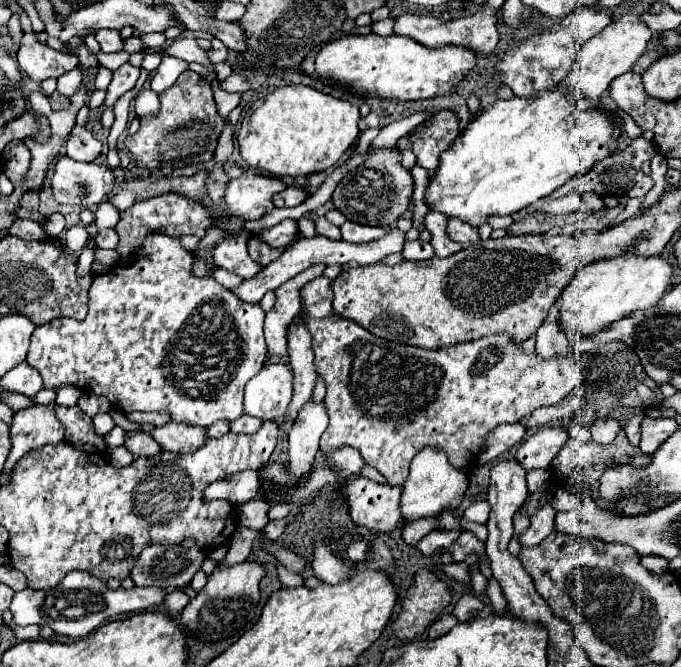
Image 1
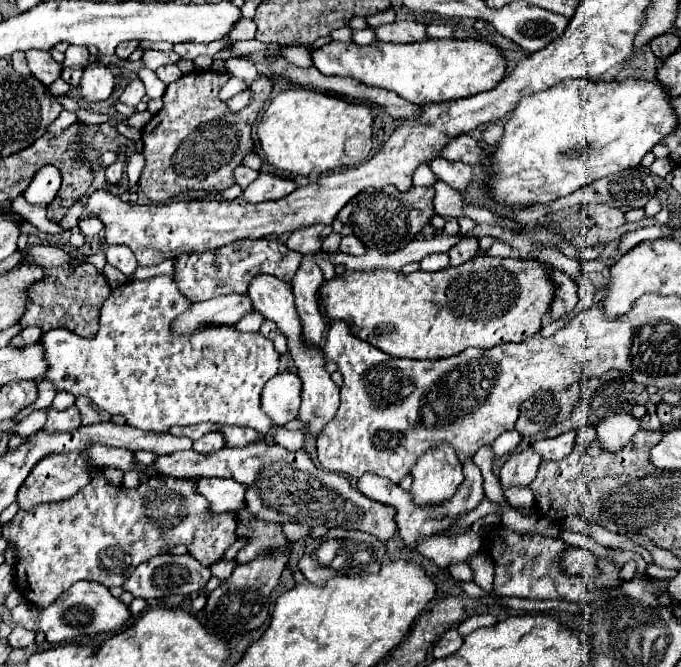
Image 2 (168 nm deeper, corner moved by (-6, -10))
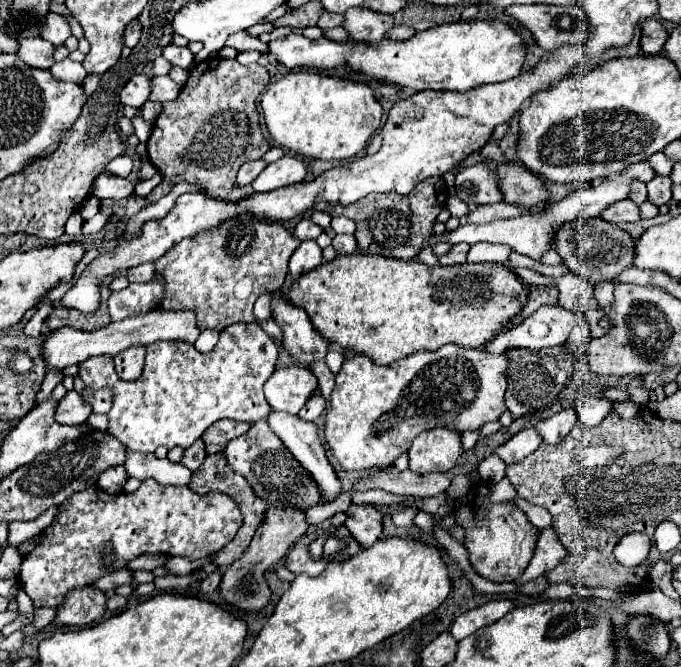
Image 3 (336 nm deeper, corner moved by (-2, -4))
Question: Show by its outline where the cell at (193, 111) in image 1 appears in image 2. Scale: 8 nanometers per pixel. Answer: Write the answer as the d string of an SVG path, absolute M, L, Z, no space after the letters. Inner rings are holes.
M196 70L168 84L162 96L164 108L142 130L146 166L138 186L148 200L166 202L186 190L222 192L236 182L234 168L244 162L246 154L254 152L252 124L270 96L274 80L268 76L256 76L250 86L252 100L240 112L232 112L218 98L226 80L228 74Z

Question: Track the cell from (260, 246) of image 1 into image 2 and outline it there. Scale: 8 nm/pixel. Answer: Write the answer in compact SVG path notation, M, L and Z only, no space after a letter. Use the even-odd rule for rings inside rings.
M244 238L236 240L228 246L202 252L202 254L184 254L174 258L174 282L182 296L186 296L192 304L210 300L214 296L227 294L248 294L248 280L258 274L270 274L278 280L290 282L302 262L300 252L292 252L278 238Z

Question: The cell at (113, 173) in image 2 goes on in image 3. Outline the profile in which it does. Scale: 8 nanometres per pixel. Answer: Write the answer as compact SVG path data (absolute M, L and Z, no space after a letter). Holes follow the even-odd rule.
M98 174L94 184L92 184L92 194L96 198L114 198L114 200L120 200L120 198L126 198L134 192L134 184L128 180L128 178L120 178L120 176L114 176L114 174Z

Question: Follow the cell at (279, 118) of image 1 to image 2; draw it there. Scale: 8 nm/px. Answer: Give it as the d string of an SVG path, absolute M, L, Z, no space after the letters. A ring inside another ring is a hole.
M290 88L274 96L258 124L258 140L266 160L288 176L330 172L340 166L362 164L372 150L372 108L332 94Z

